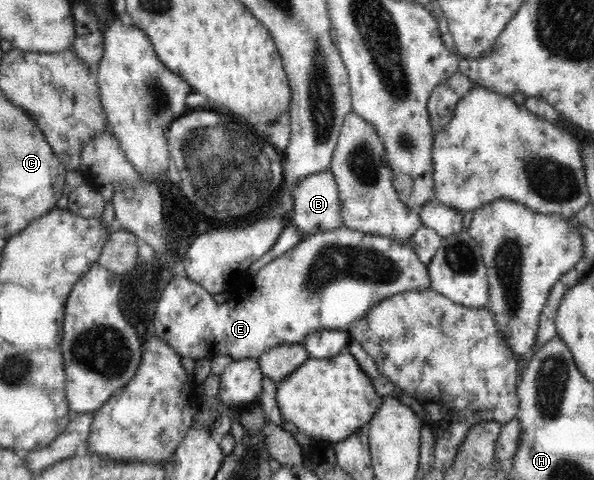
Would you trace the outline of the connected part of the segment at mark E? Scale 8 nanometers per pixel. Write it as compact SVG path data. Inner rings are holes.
M345 225L342 227L331 229L325 232L313 233L312 235L303 235L303 238L299 243L287 250L284 254L275 258L272 262L269 262L266 266L263 266L253 278L253 285L250 289L245 291L234 291L233 294L227 299L225 303L218 304L214 299L213 295L209 294L200 284L189 280L188 278L181 278L180 276L172 277L172 279L166 284L163 289L161 298L158 300L156 306L155 318L153 318L153 327L155 327L155 334L159 339L163 339L165 343L169 344L171 348L175 349L182 357L189 356L195 360L201 358L210 358L217 356L218 354L229 355L234 360L239 359L253 359L259 360L265 350L275 348L279 345L285 344L295 344L303 342L304 338L312 332L319 329L319 308L321 308L321 288L327 288L331 282L337 282L337 280L361 280L361 282L369 282L373 284L375 288L375 294L379 298L388 298L399 292L407 292L409 290L425 290L430 288L430 276L428 273L428 266L420 262L418 254L407 244L401 244L400 242L395 242L392 238L388 236L377 236L376 234L365 234L356 230L351 230Z

